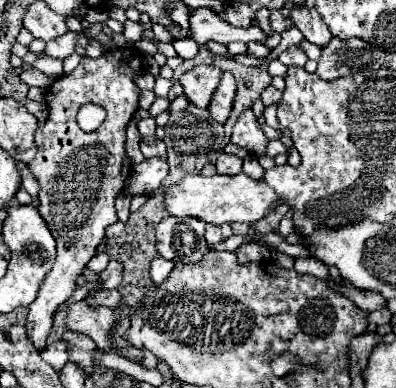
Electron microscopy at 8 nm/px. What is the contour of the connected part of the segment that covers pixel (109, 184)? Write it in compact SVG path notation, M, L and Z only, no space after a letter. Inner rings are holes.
M121 49L106 50L100 58L92 60L92 58L82 58L78 68L70 74L64 74L62 78L54 80L54 84L48 88L46 94L46 104L48 104L48 120L42 128L36 130L36 156L28 162L28 168L32 170L32 174L36 176L36 180L40 182L40 214L44 216L48 228L52 230L52 236L56 240L56 260L52 270L46 274L36 300L28 306L28 338L32 340L34 348L38 352L42 352L46 348L46 340L50 336L52 330L52 320L54 320L54 312L62 308L62 304L66 304L66 300L72 296L72 290L76 288L76 278L80 276L82 268L88 264L88 260L96 254L100 242L104 240L104 230L114 224L116 218L116 210L114 210L114 200L120 194L120 190L124 188L124 180L130 174L130 160L126 156L124 150L124 142L126 142L126 126L132 120L134 112L138 110L138 86L134 84L134 76L140 74L140 68L130 68L127 60L121 52ZM84 104L100 104L106 110L106 120L102 122L102 126L96 132L82 132L76 124L76 114L80 110L80 106Z

